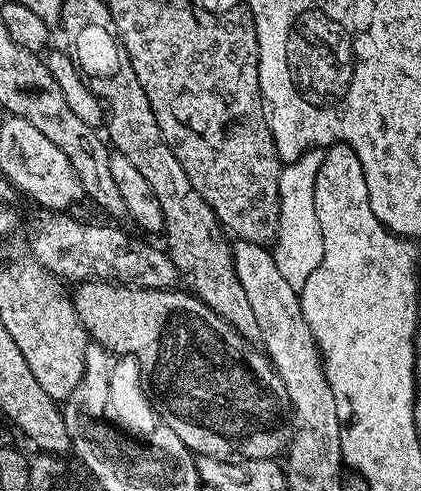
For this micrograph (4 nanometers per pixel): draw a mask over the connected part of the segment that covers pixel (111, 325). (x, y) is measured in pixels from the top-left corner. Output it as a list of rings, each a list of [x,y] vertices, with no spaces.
[[[84,281],[76,284],[74,289],[73,308],[88,338],[94,344],[103,346],[112,355],[128,353],[129,356],[135,357],[136,363],[139,364],[139,377],[143,380],[141,389],[146,393],[160,418],[171,428],[173,435],[177,435],[177,439],[181,439],[183,446],[191,450],[192,454],[211,456],[225,461],[240,458],[269,460],[282,458],[291,448],[291,437],[295,433],[295,426],[289,391],[285,391],[285,383],[281,383],[281,375],[277,375],[273,363],[267,358],[262,348],[246,341],[233,327],[229,327],[229,323],[225,323],[225,319],[221,319],[221,315],[217,315],[208,305],[195,298],[194,293],[190,291],[179,293],[180,291],[175,289],[137,289],[130,285],[120,285],[114,281]]]

